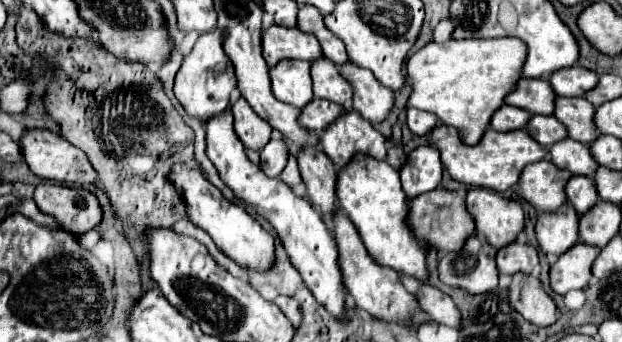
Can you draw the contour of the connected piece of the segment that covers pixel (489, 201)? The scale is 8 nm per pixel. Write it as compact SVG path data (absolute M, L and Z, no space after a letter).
M476 188L466 194L466 210L474 218L476 234L486 238L494 248L512 242L524 226L520 204L486 188Z

